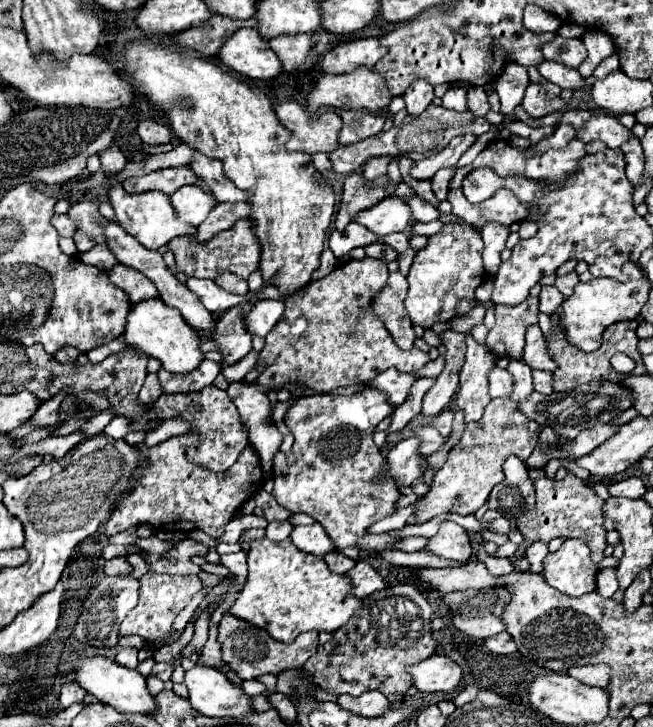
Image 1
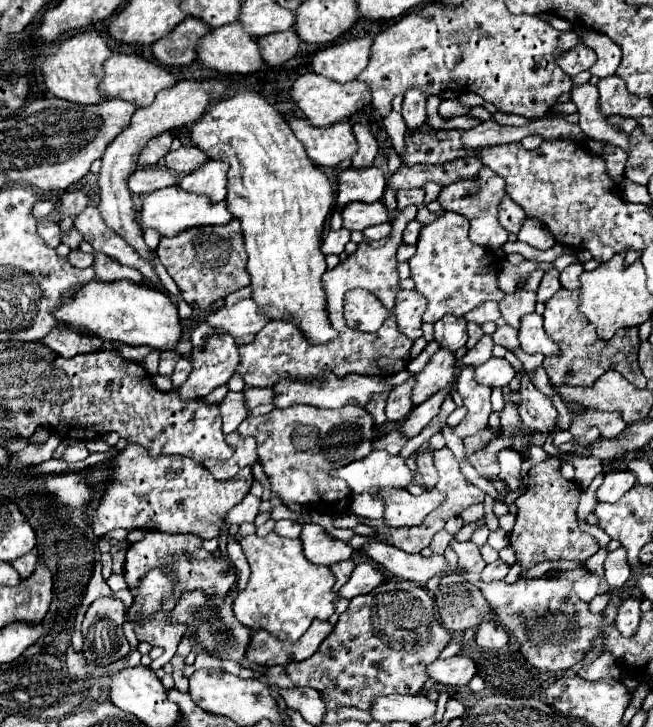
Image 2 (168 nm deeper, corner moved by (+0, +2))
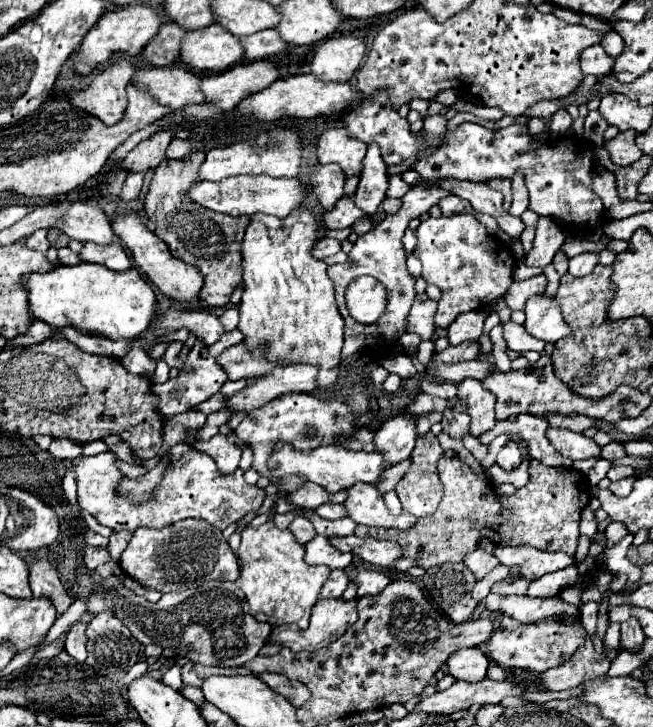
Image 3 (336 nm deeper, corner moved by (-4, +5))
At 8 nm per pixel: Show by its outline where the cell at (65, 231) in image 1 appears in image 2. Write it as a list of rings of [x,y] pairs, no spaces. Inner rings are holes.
[[[41,218],[41,220],[37,222],[37,234],[43,238],[45,246],[49,246],[49,248],[57,248],[59,242],[61,242],[61,230],[59,230],[59,224],[55,224],[53,220]]]

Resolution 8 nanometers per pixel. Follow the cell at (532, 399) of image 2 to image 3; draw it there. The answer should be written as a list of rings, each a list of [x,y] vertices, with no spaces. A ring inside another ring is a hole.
[[[549,427],[547,435],[551,445],[569,459],[589,459],[589,457],[599,457],[601,453],[601,447],[593,439],[587,439],[585,435],[577,435],[569,429]]]

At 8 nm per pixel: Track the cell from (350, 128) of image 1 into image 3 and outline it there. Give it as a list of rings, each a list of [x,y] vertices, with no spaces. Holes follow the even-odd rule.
[[[369,145],[367,155],[363,159],[363,173],[359,187],[355,191],[355,203],[361,207],[365,213],[373,215],[377,213],[381,201],[385,199],[387,191],[387,165],[381,159],[381,153],[377,145]]]

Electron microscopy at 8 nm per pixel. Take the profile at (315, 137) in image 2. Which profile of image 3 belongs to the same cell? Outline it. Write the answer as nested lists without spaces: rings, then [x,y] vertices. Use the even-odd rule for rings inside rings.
[[[329,127],[317,139],[319,163],[337,163],[341,169],[345,169],[347,177],[361,173],[365,153],[367,145],[355,137],[349,137],[349,133],[345,133],[345,127]]]

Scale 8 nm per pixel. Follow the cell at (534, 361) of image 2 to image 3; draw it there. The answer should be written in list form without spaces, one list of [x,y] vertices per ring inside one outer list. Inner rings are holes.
[[[507,321],[503,325],[503,337],[507,341],[507,347],[511,351],[517,351],[517,353],[523,353],[523,351],[539,351],[539,353],[543,353],[543,347],[545,347],[543,341],[533,339],[525,331],[523,325],[515,325],[513,321]]]

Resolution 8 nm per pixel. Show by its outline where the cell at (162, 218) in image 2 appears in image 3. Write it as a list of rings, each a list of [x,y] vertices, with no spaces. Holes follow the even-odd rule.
[[[241,175],[241,177],[227,177],[225,181],[219,183],[209,183],[209,181],[197,181],[193,183],[187,193],[191,201],[195,201],[201,207],[207,207],[217,213],[225,213],[231,217],[239,215],[251,215],[251,213],[267,213],[275,217],[287,217],[291,209],[299,207],[305,201],[305,187],[299,179],[287,179],[287,177],[267,177],[267,175]]]

